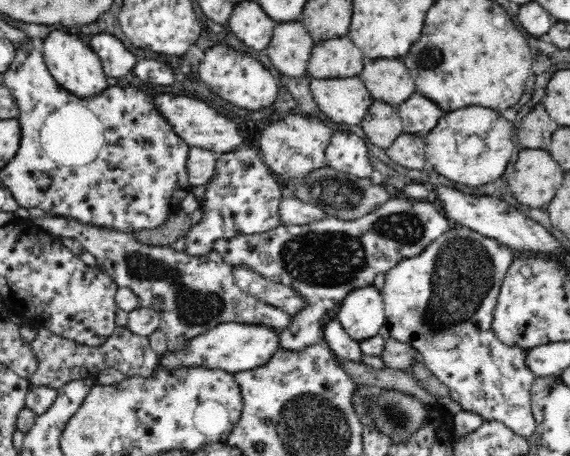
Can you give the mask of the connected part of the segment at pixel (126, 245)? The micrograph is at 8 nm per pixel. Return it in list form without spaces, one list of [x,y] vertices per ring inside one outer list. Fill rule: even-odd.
[[[70,217],[30,218],[37,228],[54,237],[78,239],[83,250],[96,259],[119,287],[130,288],[138,295],[141,306],[153,308],[161,315],[159,330],[167,337],[167,351],[176,354],[188,346],[192,338],[226,322],[255,323],[272,327],[280,334],[289,326],[291,316],[264,301],[258,300],[238,288],[232,269],[224,257],[212,249],[208,254],[194,257],[186,251],[175,252],[170,246],[146,246],[116,229],[81,223]]]

